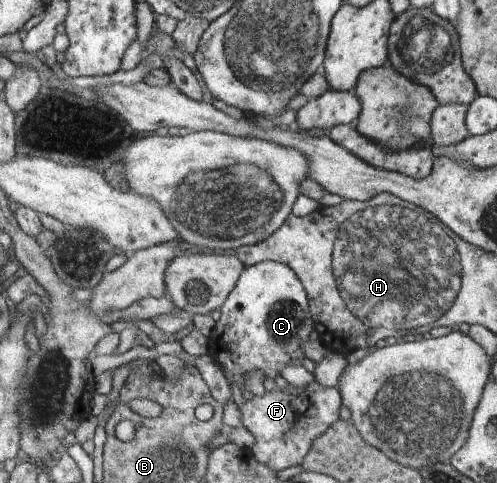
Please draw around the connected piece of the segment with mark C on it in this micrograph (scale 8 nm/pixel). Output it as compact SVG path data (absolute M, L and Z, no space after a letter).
M266 261L246 267L234 292L231 292L220 311L219 323L216 322L217 330L213 332L210 340L210 356L225 369L227 380L237 384L241 390L245 389L243 374L251 370L261 369L265 383L268 384L281 375L281 370L287 364L298 366L300 361L306 358L303 344L309 340L309 334L315 330L314 318L311 316L310 300L305 285L289 265L278 261Z

